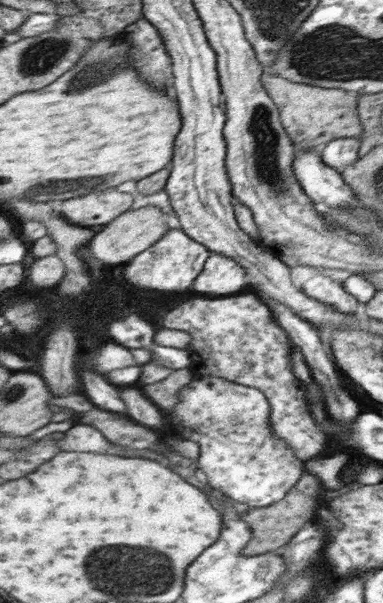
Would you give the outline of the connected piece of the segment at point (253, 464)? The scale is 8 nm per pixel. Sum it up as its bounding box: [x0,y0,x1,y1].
[166,375,302,507]

